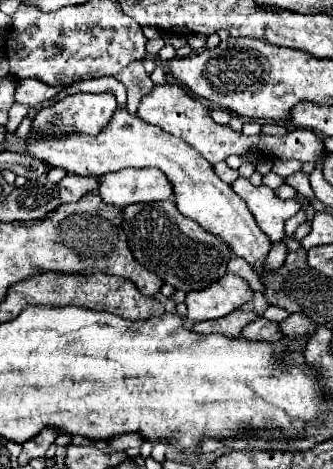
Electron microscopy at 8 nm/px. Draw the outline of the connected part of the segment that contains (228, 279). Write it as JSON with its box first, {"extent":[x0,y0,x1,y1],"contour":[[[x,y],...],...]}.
{"extent":[186,273,254,321],"contour":[[[226,273],[220,281],[214,285],[188,293],[186,305],[188,305],[188,319],[192,321],[206,321],[206,319],[220,319],[222,315],[228,315],[230,311],[236,311],[244,303],[252,301],[254,291],[250,285],[234,275]]]}

